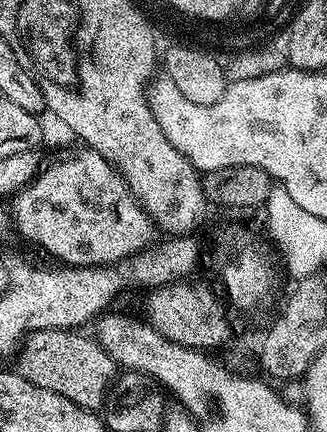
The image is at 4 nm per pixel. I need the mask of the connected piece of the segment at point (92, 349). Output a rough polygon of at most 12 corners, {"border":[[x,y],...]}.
{"border":[[39,329],[17,353],[29,383],[99,411],[117,376],[94,336]]}

